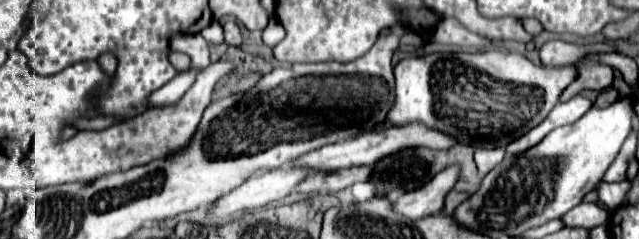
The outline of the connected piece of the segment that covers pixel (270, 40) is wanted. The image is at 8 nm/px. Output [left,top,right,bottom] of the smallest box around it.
[262,17,286,47]

